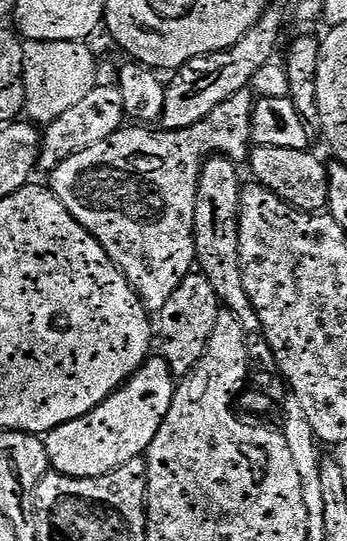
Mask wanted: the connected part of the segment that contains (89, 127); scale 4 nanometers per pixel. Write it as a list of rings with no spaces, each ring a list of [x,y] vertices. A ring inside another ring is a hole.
[[[98,84],[93,87],[87,96],[82,98],[63,112],[54,122],[44,127],[45,135],[41,138],[41,166],[45,172],[52,172],[64,158],[87,148],[96,142],[107,140],[116,130],[122,129],[127,115],[123,108],[121,93],[117,91],[116,85]]]

